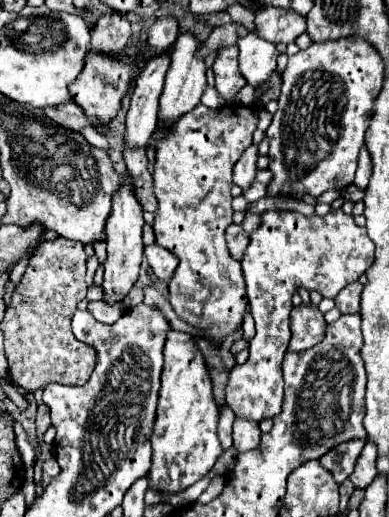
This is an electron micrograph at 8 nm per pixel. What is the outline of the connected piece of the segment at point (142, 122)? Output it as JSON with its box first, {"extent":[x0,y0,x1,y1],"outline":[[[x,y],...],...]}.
{"extent":[124,52,170,146],"outline":[[[170,52],[158,54],[148,60],[138,74],[136,90],[132,94],[130,110],[126,116],[124,142],[128,146],[148,146],[148,138],[158,120],[158,98],[162,94],[166,72],[170,70]]]}

